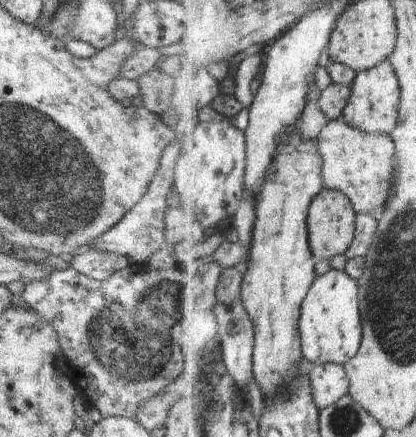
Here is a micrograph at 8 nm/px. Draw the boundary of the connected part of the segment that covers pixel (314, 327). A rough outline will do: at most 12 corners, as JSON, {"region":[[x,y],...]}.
{"region":[[319,276],[301,314],[306,360],[345,365],[364,334],[359,282]]}

